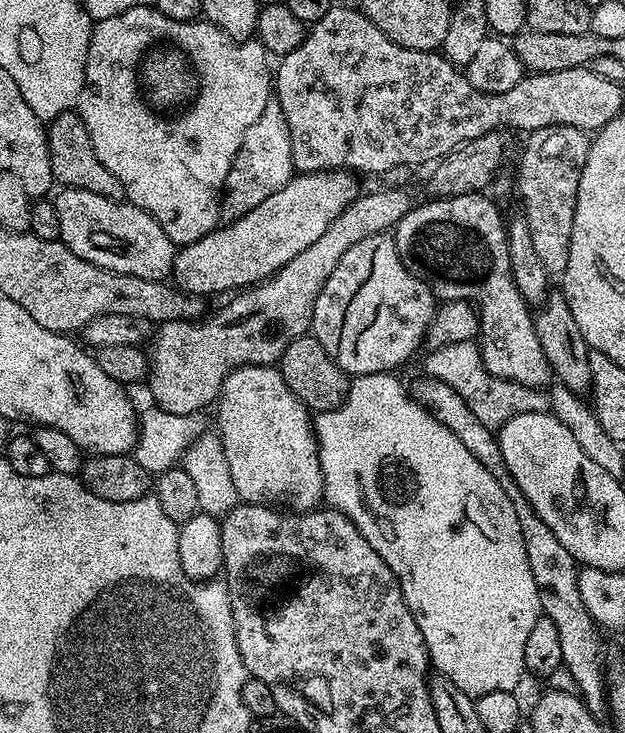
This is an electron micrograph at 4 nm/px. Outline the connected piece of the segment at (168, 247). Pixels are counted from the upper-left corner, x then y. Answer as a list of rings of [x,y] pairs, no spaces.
[[[61,187],[59,191],[55,193],[54,203],[58,210],[60,239],[78,258],[134,278],[164,280],[171,273],[178,248],[153,216],[124,200],[90,194],[90,190]]]

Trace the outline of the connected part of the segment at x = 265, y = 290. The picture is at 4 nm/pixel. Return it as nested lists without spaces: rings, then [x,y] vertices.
[[[384,188],[380,192],[368,192],[365,194],[357,195],[355,200],[350,202],[350,206],[346,206],[346,210],[342,210],[342,214],[338,218],[334,218],[334,222],[330,222],[330,226],[326,226],[325,232],[314,241],[314,246],[306,246],[306,250],[302,250],[302,254],[298,254],[294,258],[290,258],[290,262],[286,262],[286,266],[282,266],[279,272],[268,277],[266,280],[261,280],[259,284],[241,291],[224,309],[221,310],[217,316],[209,315],[207,318],[201,319],[199,322],[191,320],[165,320],[159,325],[158,331],[151,337],[150,345],[152,349],[147,349],[146,363],[148,366],[148,374],[146,377],[146,385],[152,391],[155,407],[166,410],[170,414],[182,414],[183,416],[190,416],[199,413],[199,408],[204,408],[213,403],[220,395],[220,387],[224,379],[230,375],[235,368],[241,368],[244,364],[267,364],[269,366],[275,365],[280,359],[280,355],[286,350],[286,346],[290,346],[290,342],[294,342],[294,338],[299,336],[309,335],[312,326],[312,315],[314,314],[314,306],[318,302],[318,294],[322,290],[322,286],[330,278],[330,274],[334,274],[334,270],[338,266],[338,262],[342,258],[342,254],[346,254],[346,250],[350,250],[350,246],[358,246],[365,242],[371,241],[379,232],[395,229],[400,220],[408,213],[414,206],[414,199],[412,200],[411,191],[408,188]]]

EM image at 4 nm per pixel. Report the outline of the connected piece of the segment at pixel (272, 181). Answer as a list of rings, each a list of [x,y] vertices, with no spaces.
[[[269,102],[266,108],[262,110],[262,114],[258,114],[258,120],[254,122],[254,126],[250,126],[250,130],[246,130],[246,134],[242,138],[242,146],[233,158],[230,170],[226,174],[226,182],[220,198],[221,221],[224,224],[232,224],[238,218],[250,214],[250,210],[254,210],[254,206],[266,202],[266,198],[270,198],[270,194],[282,190],[282,186],[286,186],[286,182],[290,182],[293,175],[290,130],[286,126],[286,114],[282,114],[280,104]]]

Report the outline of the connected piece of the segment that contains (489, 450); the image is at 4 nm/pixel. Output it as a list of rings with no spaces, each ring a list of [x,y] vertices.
[[[423,379],[417,382],[416,389],[411,389],[412,399],[426,408],[431,416],[438,418],[438,422],[445,424],[466,446],[466,450],[470,450],[470,454],[474,454],[474,458],[478,458],[478,462],[482,462],[482,466],[490,470],[492,477],[502,486],[508,503],[514,506],[514,514],[518,514],[518,527],[522,530],[522,542],[526,542],[526,562],[530,562],[530,574],[534,574],[534,582],[538,586],[541,613],[548,616],[558,630],[564,659],[563,667],[572,675],[575,691],[584,705],[593,716],[603,717],[608,712],[604,644],[600,641],[601,629],[588,609],[586,592],[582,587],[581,569],[570,550],[566,550],[566,546],[558,542],[554,530],[550,530],[550,526],[546,526],[546,522],[538,518],[530,502],[526,502],[522,490],[518,490],[518,486],[510,478],[506,462],[502,462],[499,439],[494,435],[493,429],[482,426],[482,422],[474,418],[470,406],[466,406],[464,399],[454,390],[450,390],[450,386],[446,386],[441,380]]]

